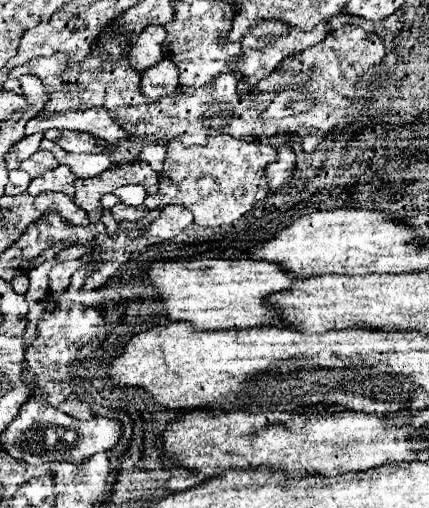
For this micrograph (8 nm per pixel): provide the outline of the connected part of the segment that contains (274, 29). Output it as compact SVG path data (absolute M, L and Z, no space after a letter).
M261 20L243 40L241 40L241 64L233 64L233 72L241 76L241 80L245 80L247 88L253 88L259 80L267 78L271 72L279 70L281 62L287 58L287 56L293 56L297 52L303 52L305 48L309 46L315 46L319 44L323 38L327 36L327 24L319 24L315 26L313 30L309 32L301 32L299 28L287 28L287 24L283 22L265 22Z

